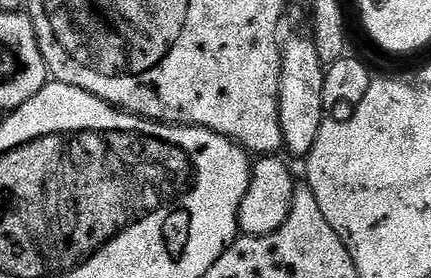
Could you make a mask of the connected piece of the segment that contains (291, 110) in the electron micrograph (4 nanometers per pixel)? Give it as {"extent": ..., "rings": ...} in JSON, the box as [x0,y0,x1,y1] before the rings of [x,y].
{"extent":[278,35,326,157],"rings":[[[307,35],[292,36],[288,41],[283,41],[282,55],[280,58],[280,93],[278,94],[278,118],[282,128],[284,148],[292,156],[307,157],[308,151],[314,146],[314,138],[318,138],[318,130],[324,125],[326,109],[322,90],[324,89],[325,61],[321,60],[316,44]]]}

